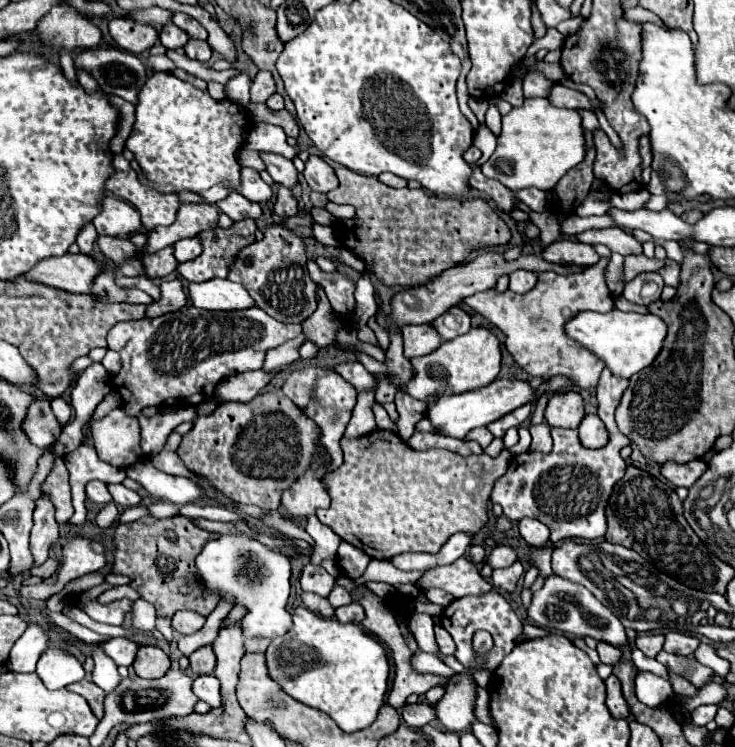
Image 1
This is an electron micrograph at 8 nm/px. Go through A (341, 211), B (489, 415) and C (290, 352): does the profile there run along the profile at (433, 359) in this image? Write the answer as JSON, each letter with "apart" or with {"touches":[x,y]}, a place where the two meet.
{"A":"apart","B":{"touches":[466,391]},"C":"apart"}

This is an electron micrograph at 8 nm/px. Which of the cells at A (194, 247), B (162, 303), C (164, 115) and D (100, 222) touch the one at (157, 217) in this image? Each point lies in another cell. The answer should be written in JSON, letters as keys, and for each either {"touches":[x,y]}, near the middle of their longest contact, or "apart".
{"A":"apart","B":"apart","C":{"touches":[150,184]},"D":{"touches":[131,205]}}

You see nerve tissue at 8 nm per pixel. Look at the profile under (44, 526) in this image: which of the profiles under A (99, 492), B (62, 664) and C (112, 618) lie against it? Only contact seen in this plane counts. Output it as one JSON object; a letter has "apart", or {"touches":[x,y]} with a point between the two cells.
{"A":"apart","B":"apart","C":"apart"}

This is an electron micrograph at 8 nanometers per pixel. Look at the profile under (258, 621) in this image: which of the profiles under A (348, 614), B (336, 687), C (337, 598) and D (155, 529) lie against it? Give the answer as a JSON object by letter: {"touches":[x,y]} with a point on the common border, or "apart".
{"A":"apart","B":{"touches":[287,630]},"C":"apart","D":{"touches":[195,566]}}

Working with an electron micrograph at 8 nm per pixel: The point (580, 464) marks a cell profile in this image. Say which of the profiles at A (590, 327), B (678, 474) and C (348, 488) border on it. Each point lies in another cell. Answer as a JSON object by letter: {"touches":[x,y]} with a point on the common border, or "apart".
{"A":{"touches":[614,374]},"B":"apart","C":{"touches":[498,477]}}

